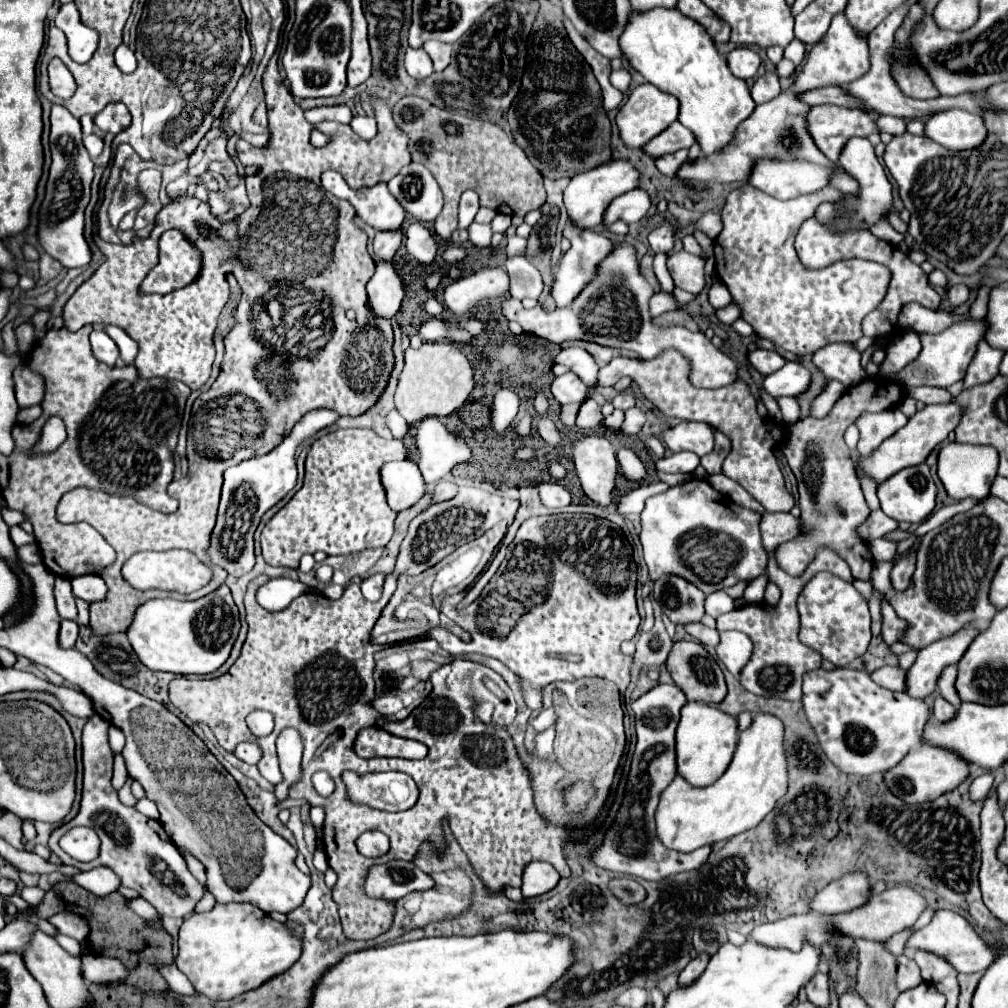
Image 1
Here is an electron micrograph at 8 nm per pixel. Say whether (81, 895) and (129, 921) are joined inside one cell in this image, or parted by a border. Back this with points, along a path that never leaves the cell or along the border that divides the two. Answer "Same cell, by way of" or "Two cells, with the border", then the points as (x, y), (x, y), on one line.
Same cell, by way of (103, 912)

